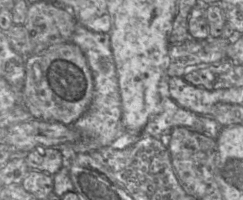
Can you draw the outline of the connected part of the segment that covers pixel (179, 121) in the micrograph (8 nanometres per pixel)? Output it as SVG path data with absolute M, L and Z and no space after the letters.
M163 94L161 111L149 120L140 132L143 137L165 140L177 127L186 127L216 140L222 127L207 115L198 115L180 107L172 98Z

